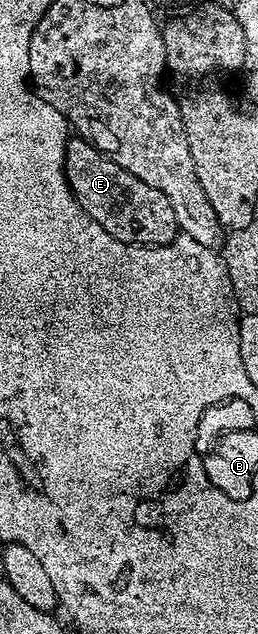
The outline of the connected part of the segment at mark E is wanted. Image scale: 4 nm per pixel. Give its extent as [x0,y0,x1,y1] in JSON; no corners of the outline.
[66,140,179,246]

